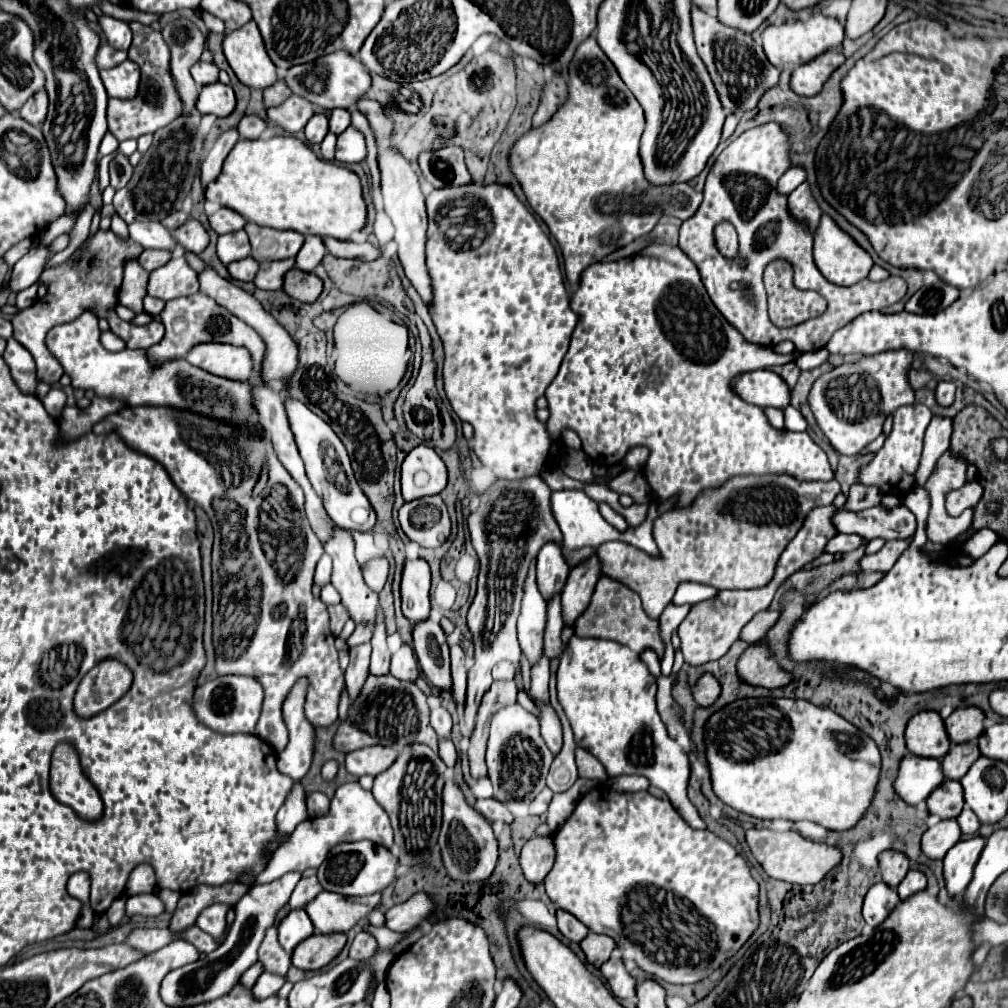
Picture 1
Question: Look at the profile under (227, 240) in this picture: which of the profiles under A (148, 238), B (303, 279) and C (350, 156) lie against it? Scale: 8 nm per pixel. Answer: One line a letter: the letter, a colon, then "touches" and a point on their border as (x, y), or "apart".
A: apart
B: apart
C: apart

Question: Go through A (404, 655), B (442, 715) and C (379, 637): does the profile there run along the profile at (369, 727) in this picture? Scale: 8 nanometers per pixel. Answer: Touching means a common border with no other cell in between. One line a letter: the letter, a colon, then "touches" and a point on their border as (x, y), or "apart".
A: touches (399, 678)
B: touches (429, 720)
C: touches (378, 675)

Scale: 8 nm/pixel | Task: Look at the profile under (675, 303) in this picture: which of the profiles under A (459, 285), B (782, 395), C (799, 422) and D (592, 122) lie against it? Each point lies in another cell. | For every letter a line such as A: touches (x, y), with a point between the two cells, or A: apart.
A: touches (568, 343)
B: touches (737, 392)
C: touches (794, 430)
D: touches (583, 272)

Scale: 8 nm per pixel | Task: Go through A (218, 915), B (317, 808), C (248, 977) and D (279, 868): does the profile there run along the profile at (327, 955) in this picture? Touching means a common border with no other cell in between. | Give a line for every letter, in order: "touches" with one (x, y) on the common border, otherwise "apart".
A: apart
B: apart
C: apart
D: apart

